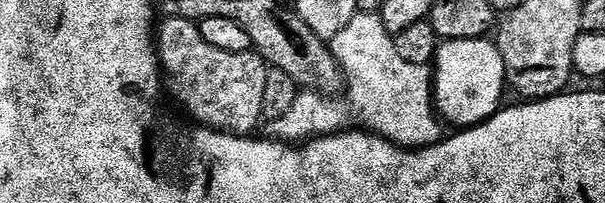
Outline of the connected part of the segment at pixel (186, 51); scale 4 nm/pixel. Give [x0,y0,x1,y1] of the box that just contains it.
[154,17,270,135]

